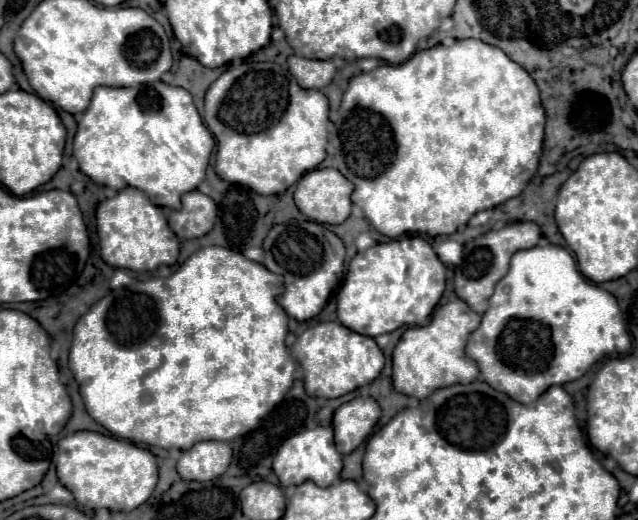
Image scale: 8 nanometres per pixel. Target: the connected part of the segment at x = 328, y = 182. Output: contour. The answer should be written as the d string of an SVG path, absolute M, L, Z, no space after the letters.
M316 168L306 172L306 176L302 176L302 180L298 182L294 192L294 202L298 210L304 216L308 216L308 220L314 220L320 224L342 224L350 216L352 192L354 192L354 186L336 168Z

